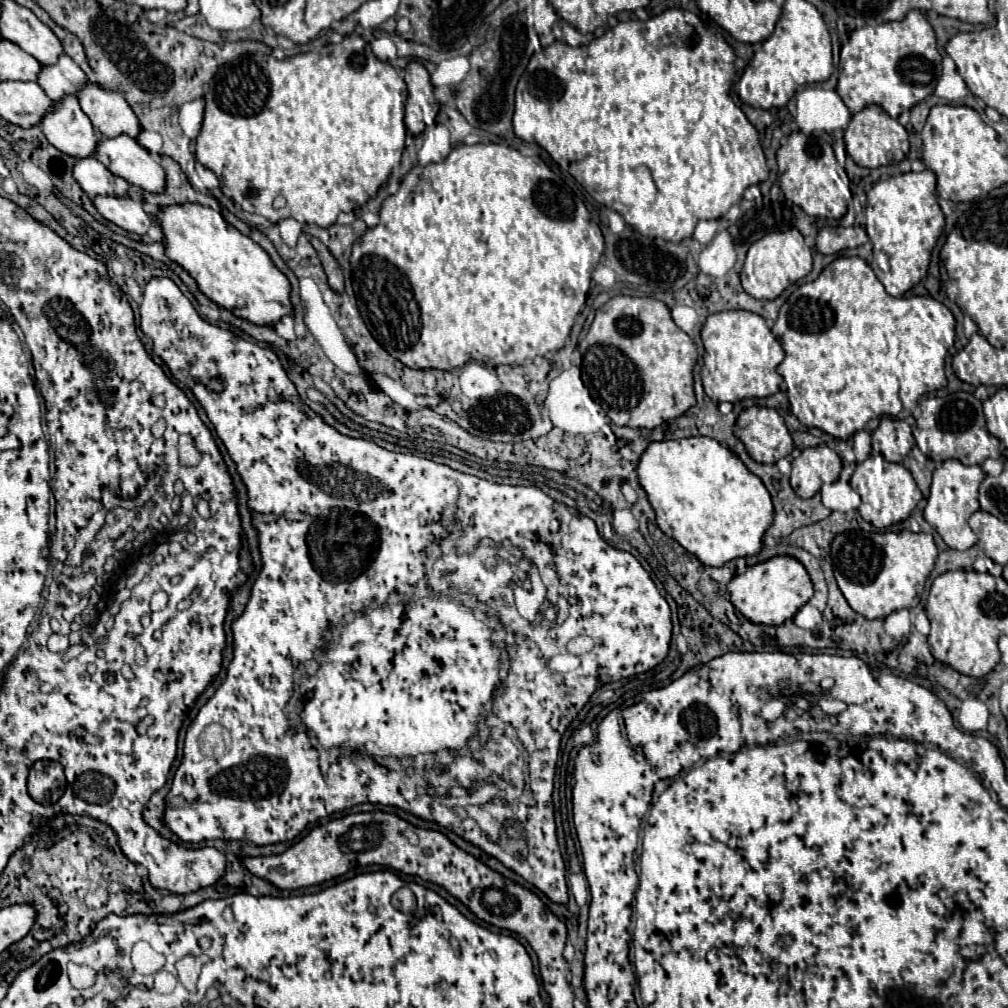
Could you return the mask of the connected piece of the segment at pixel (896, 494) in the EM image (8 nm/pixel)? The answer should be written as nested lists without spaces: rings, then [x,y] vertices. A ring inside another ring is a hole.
[[[873,452],[865,462],[857,464],[855,474],[851,476],[851,486],[861,496],[859,514],[863,516],[863,520],[871,522],[875,528],[889,528],[897,522],[907,520],[907,516],[915,510],[915,506],[923,498],[911,472],[903,464],[887,462],[879,452]]]

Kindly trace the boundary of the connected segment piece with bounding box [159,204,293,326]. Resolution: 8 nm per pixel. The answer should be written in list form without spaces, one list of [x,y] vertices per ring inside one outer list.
[[[181,204],[161,208],[159,222],[165,232],[163,242],[167,256],[185,268],[199,290],[217,306],[259,326],[275,326],[283,316],[293,316],[287,276],[277,270],[269,254],[257,242],[227,224],[219,212],[199,204]]]

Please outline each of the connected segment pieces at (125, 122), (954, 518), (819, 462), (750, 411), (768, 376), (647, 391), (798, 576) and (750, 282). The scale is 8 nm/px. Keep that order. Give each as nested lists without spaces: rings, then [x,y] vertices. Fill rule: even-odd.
[[[89,82],[77,98],[81,110],[103,136],[115,138],[115,134],[127,134],[131,138],[139,138],[143,128],[121,92],[103,90]]]
[[[945,460],[933,472],[931,494],[927,498],[923,516],[939,532],[939,536],[943,538],[943,542],[949,548],[967,550],[977,544],[977,534],[969,528],[967,520],[975,510],[979,510],[977,490],[979,490],[979,484],[983,478],[985,478],[985,472],[981,470],[981,466],[963,466],[959,460]]]
[[[829,446],[805,448],[791,462],[791,488],[801,498],[811,498],[821,484],[835,482],[841,472],[841,458]]]
[[[751,406],[737,418],[739,438],[749,456],[761,464],[775,464],[793,450],[793,438],[777,414],[767,406]]]
[[[747,310],[711,314],[701,330],[701,340],[705,346],[701,380],[705,394],[713,402],[767,398],[781,388],[783,378],[777,374],[777,366],[783,362],[785,352],[763,318],[759,318],[757,314]]]
[[[611,298],[597,310],[579,350],[583,354],[583,384],[617,426],[653,430],[695,404],[693,366],[697,348],[689,334],[675,326],[669,308],[655,298]]]
[[[773,556],[765,562],[749,566],[745,574],[735,576],[727,584],[731,604],[751,622],[777,626],[793,618],[795,612],[813,596],[813,584],[805,566],[791,556]]]
[[[793,228],[785,232],[771,232],[751,244],[741,270],[741,286],[749,296],[757,300],[775,300],[789,284],[805,278],[811,272],[811,264],[813,254],[799,230]]]

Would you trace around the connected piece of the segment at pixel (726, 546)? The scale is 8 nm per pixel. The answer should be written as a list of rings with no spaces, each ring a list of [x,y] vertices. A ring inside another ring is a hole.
[[[691,436],[681,440],[651,442],[637,464],[639,484],[647,492],[655,510],[659,528],[677,540],[689,554],[697,556],[705,566],[723,566],[739,556],[755,556],[761,552],[761,538],[773,520],[773,504],[763,482],[743,466],[739,456],[707,436]]]

